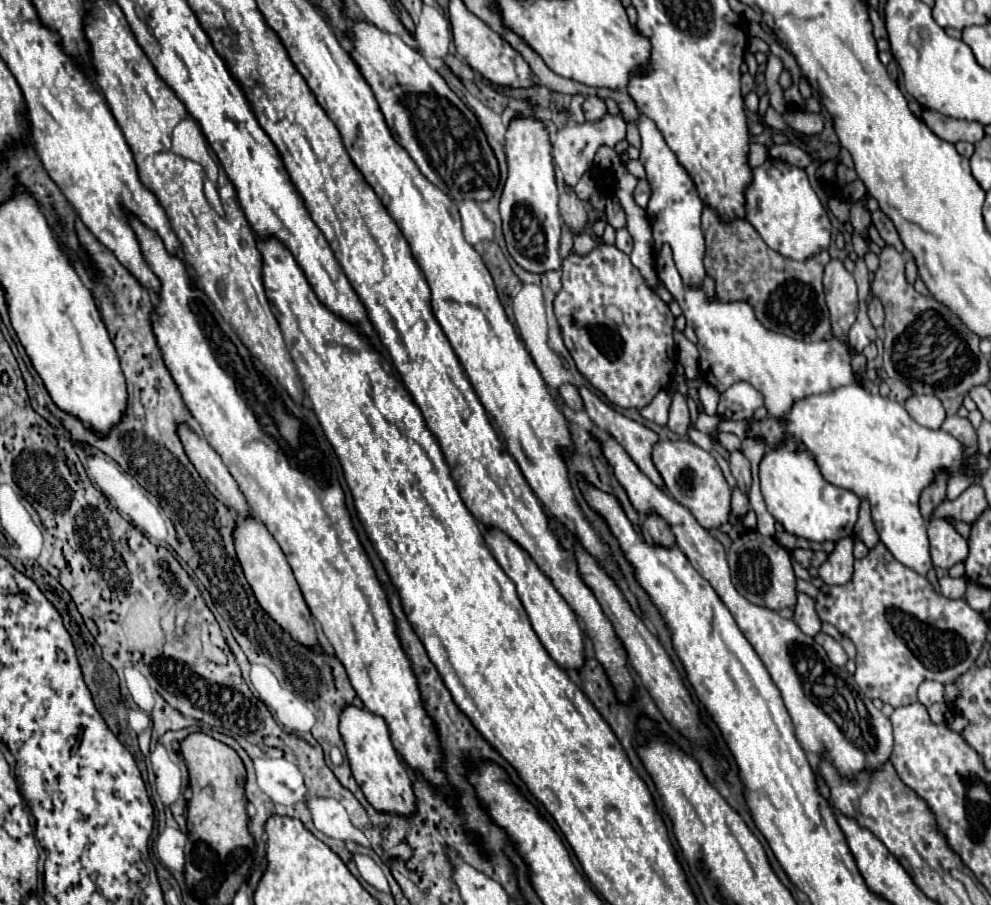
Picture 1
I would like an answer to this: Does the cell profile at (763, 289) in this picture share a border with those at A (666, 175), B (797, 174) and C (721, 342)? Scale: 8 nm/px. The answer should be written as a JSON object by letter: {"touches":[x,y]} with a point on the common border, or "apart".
{"A":{"touches":[704,240]},"B":{"touches":[777,250]},"C":{"touches":[764,325]}}

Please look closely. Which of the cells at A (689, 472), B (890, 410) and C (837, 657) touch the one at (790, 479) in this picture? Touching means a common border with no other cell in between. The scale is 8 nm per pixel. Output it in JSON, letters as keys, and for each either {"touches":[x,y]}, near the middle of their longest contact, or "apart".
{"A":"apart","B":{"touches":[816,466]},"C":"apart"}

